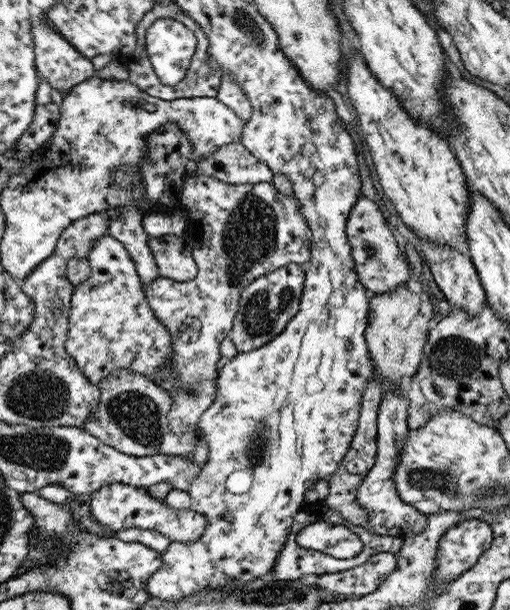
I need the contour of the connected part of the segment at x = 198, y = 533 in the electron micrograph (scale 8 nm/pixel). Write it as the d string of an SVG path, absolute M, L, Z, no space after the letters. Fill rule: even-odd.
M112 483L91 494L90 512L93 517L106 529L109 535L117 531L137 527L151 529L168 537L172 542L189 543L197 541L205 533L207 520L189 509L172 509L164 499L155 499L145 487L133 487L124 483Z

